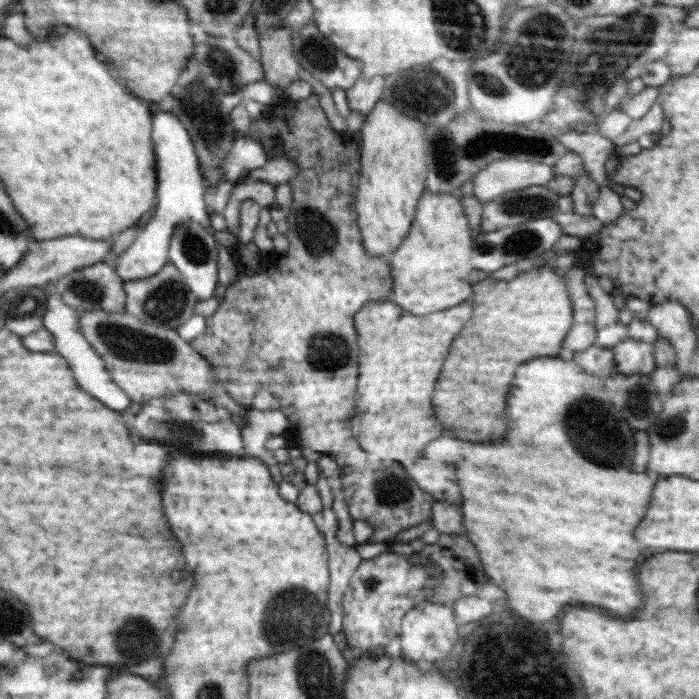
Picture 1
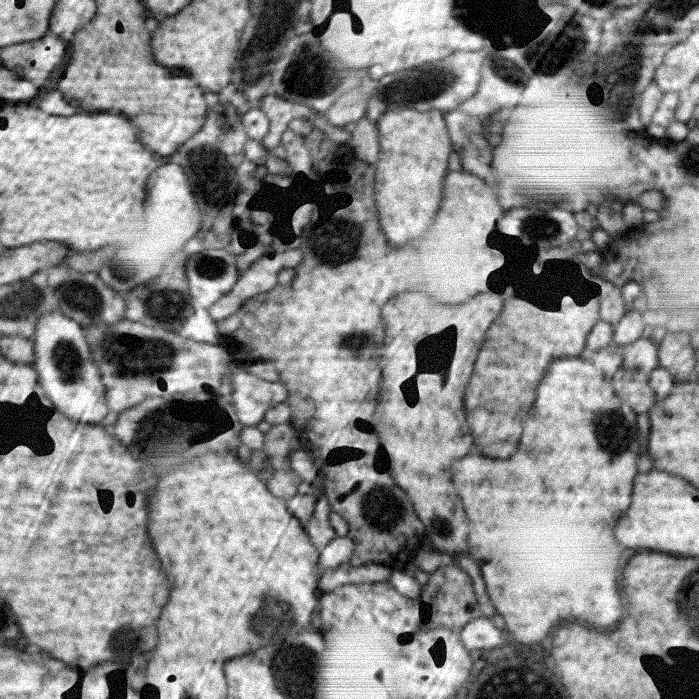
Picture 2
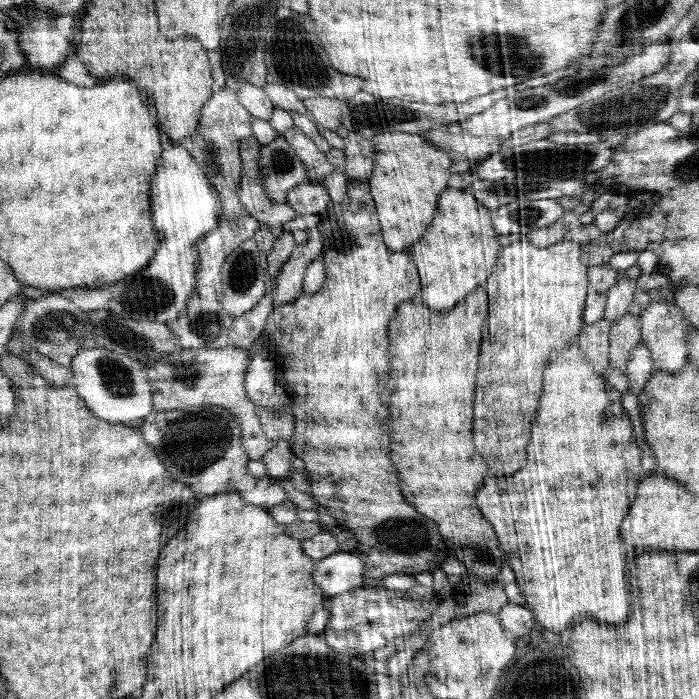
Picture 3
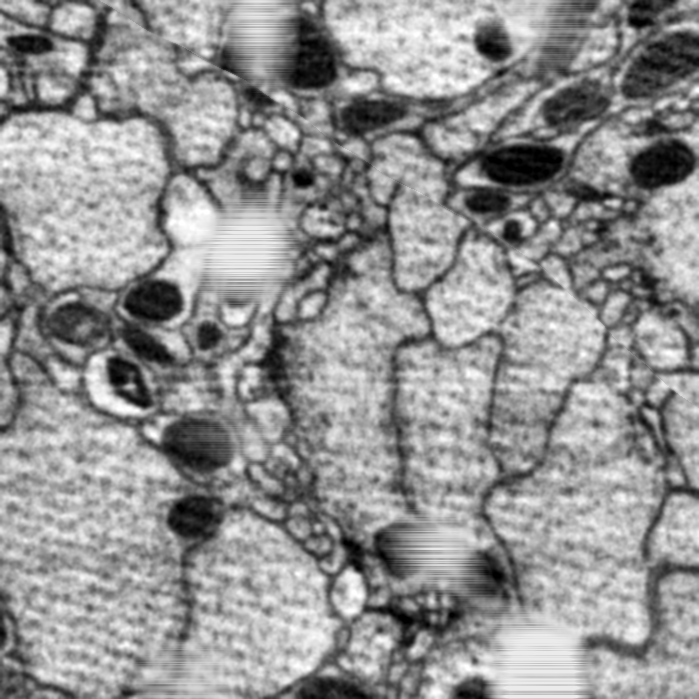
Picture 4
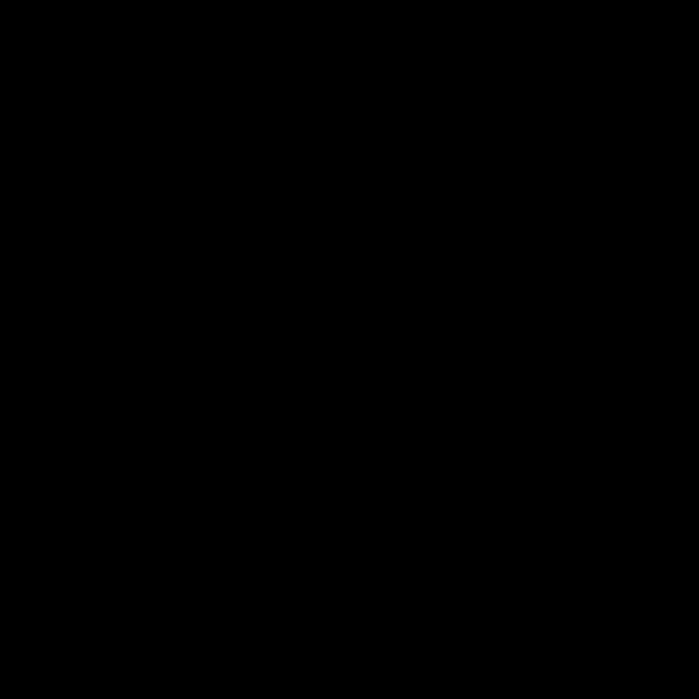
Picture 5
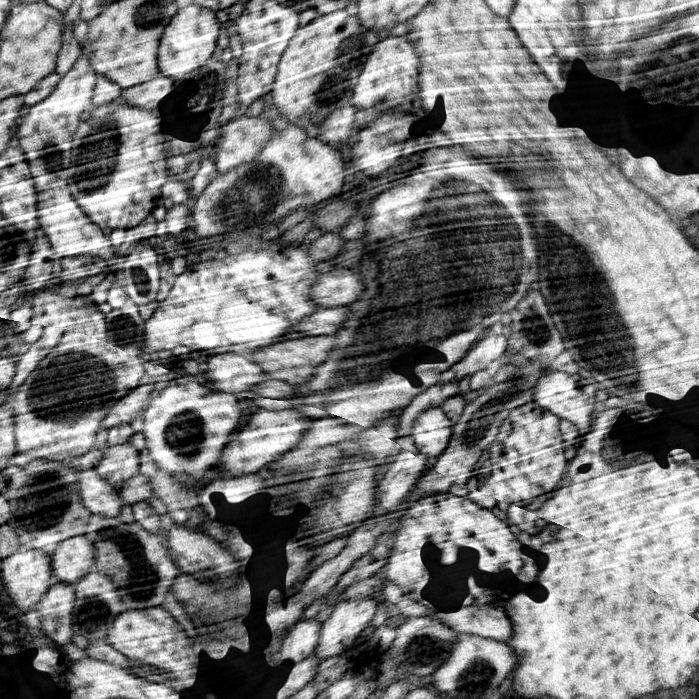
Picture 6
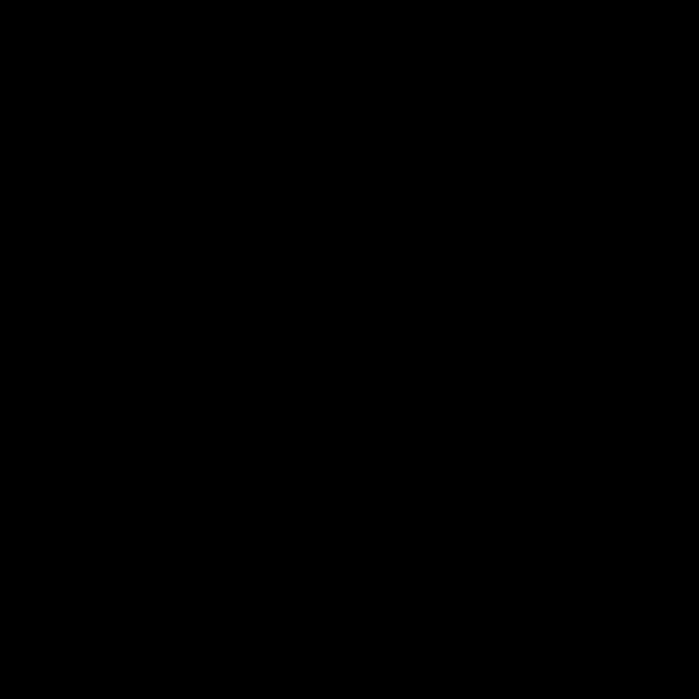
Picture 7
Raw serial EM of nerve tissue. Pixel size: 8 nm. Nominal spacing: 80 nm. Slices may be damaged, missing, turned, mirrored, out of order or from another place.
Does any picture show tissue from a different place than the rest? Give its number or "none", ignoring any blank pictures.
6

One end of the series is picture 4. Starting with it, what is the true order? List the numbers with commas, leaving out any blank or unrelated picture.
4, 3, 2, 1

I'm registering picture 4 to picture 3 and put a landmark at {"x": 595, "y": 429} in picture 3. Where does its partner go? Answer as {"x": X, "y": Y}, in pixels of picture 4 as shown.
{"x": 617, "y": 435}

